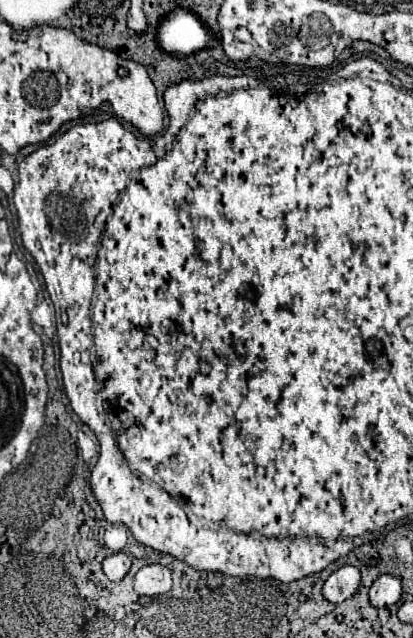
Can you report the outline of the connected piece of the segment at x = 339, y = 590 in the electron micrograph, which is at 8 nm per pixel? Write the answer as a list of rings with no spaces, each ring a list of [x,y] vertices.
[[[343,565],[335,573],[331,573],[329,579],[325,581],[325,585],[323,585],[323,597],[329,603],[339,605],[339,603],[349,599],[357,591],[359,581],[361,581],[359,569],[353,567],[353,565]]]

